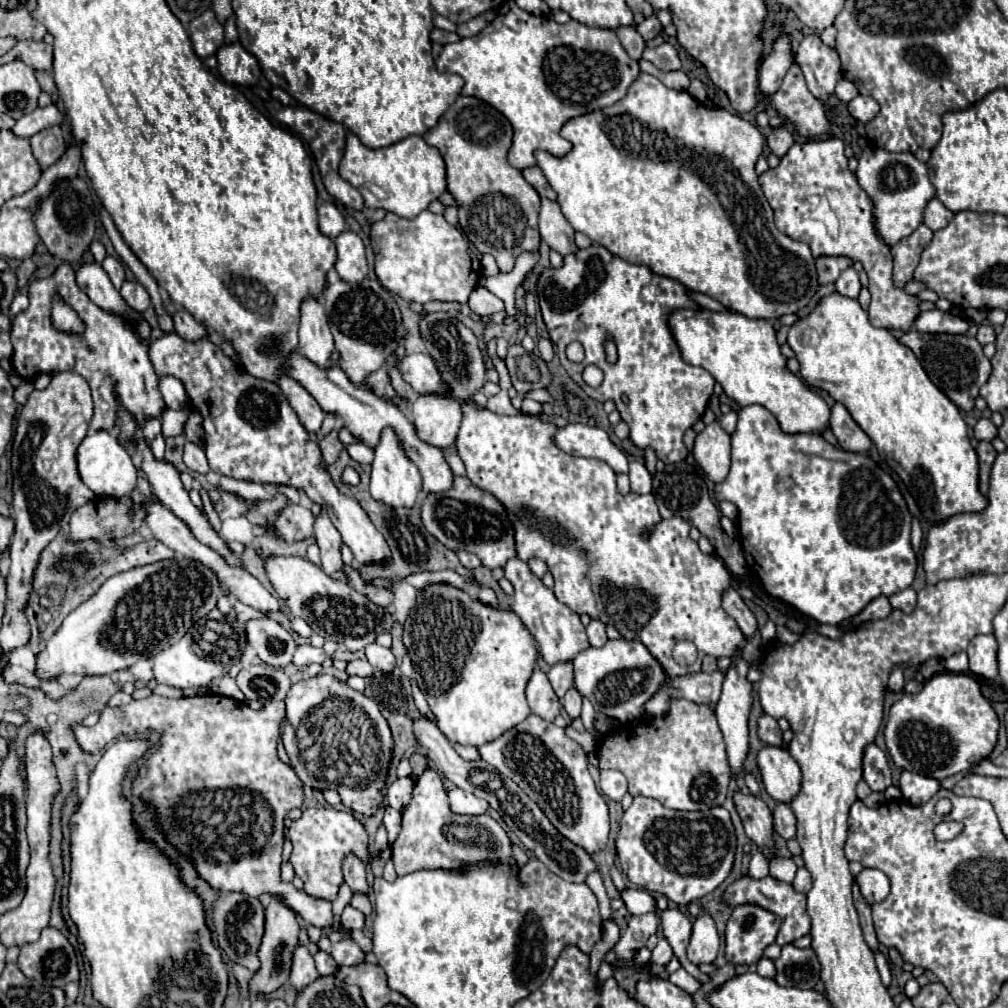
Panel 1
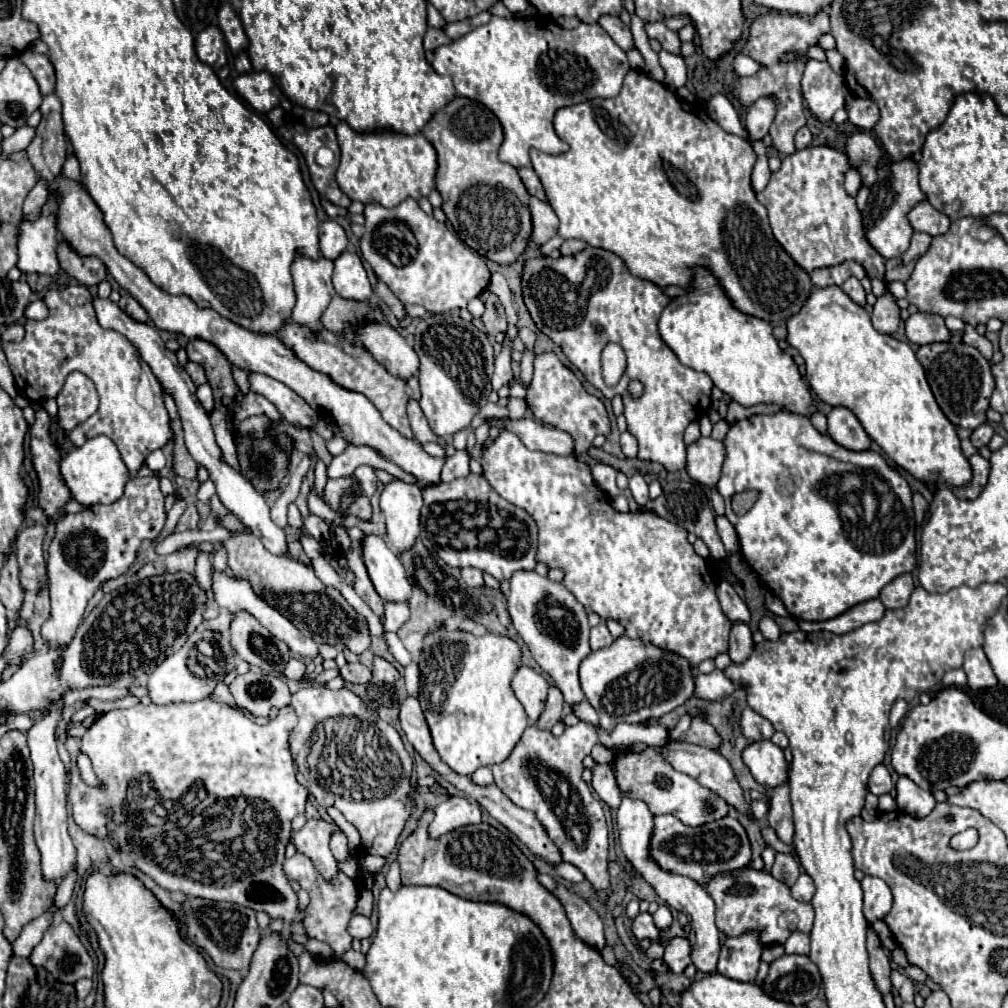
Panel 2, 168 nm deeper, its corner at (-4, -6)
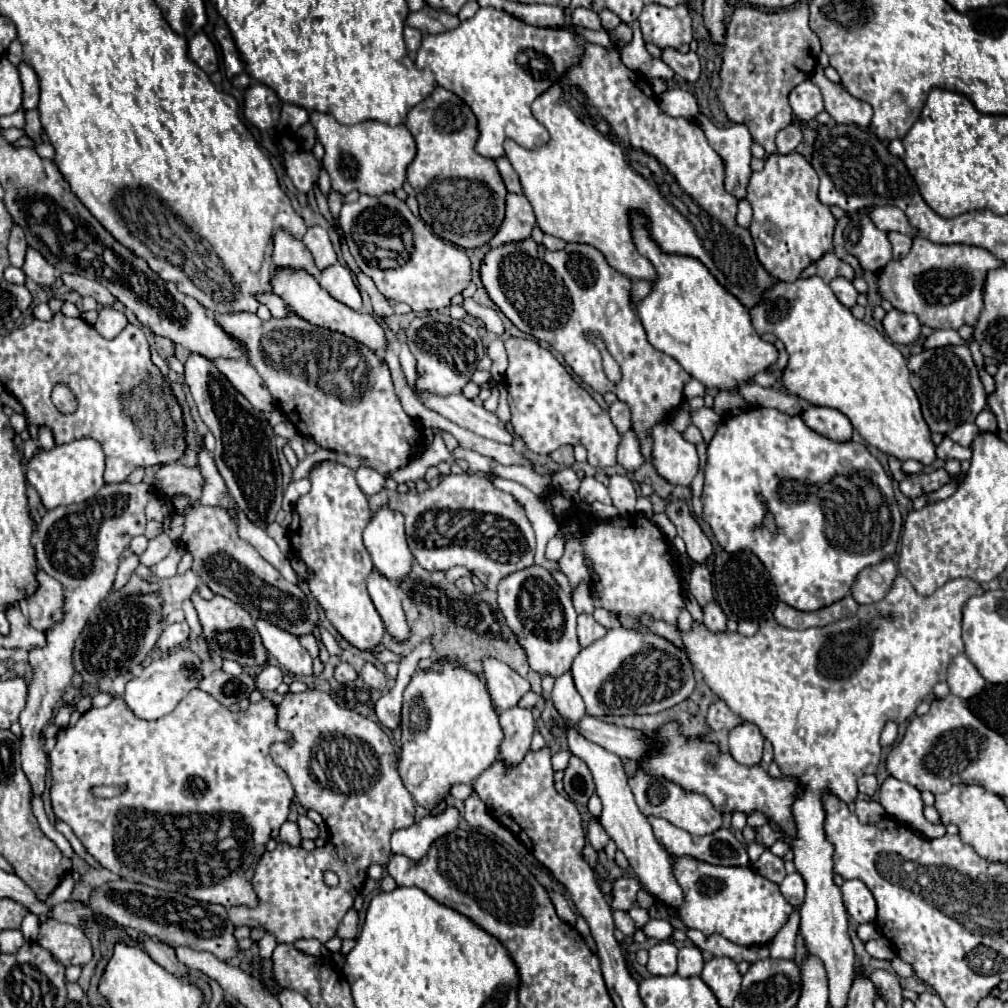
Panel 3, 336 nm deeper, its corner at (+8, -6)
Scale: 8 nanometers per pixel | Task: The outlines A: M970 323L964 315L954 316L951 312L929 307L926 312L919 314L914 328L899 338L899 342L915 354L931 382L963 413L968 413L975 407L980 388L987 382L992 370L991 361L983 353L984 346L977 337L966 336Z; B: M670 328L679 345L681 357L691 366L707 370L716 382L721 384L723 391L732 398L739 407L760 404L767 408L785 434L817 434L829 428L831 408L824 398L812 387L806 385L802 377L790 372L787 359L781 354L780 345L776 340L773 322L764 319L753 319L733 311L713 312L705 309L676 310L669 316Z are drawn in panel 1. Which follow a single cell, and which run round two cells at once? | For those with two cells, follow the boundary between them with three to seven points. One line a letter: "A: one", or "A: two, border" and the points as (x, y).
A: two, border (914, 327), (923, 332), (962, 333), (965, 335)
B: one

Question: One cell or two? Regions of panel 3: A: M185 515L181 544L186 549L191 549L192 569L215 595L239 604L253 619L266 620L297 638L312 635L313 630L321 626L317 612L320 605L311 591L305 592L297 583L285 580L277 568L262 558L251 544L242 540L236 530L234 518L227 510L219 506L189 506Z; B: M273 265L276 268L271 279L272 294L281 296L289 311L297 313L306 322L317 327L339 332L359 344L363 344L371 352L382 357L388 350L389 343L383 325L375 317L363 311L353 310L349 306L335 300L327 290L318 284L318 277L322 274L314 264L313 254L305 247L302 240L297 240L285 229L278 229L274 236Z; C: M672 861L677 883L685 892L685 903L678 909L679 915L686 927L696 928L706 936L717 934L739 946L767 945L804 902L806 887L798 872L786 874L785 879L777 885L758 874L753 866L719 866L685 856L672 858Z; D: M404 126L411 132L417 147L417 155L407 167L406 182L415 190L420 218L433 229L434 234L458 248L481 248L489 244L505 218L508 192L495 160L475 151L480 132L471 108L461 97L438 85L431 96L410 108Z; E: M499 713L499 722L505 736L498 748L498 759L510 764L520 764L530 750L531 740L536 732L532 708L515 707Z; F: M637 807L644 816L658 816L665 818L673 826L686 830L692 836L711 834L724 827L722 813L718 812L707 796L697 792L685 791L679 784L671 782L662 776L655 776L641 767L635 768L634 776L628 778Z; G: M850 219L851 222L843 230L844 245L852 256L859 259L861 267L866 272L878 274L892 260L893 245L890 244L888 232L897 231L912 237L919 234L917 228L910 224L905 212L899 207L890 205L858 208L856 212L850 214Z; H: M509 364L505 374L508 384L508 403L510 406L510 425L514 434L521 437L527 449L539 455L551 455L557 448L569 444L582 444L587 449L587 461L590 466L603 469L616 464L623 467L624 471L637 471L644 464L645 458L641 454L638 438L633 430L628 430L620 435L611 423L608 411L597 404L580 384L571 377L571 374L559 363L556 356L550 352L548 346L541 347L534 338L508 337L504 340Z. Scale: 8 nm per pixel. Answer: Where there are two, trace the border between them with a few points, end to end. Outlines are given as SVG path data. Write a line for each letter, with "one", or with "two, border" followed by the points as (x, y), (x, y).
A: one
B: two, border (276, 269), (304, 269), (317, 279)
C: two, border (778, 885), (780, 893), (796, 909)
D: one
E: one
F: one
G: two, border (871, 208), (869, 217), (872, 223), (887, 233)
H: two, border (621, 435), (615, 453), (617, 463)

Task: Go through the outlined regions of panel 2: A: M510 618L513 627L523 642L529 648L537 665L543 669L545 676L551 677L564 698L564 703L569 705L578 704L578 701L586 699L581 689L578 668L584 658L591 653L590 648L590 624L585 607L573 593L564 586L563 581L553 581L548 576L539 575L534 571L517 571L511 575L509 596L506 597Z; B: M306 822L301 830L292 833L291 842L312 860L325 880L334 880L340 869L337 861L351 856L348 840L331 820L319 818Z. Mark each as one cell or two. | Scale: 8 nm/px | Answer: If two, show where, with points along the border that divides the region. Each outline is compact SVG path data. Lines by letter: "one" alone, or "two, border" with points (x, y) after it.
A: one
B: two, border (338, 830), (334, 830), (328, 840), (328, 847), (336, 861)

